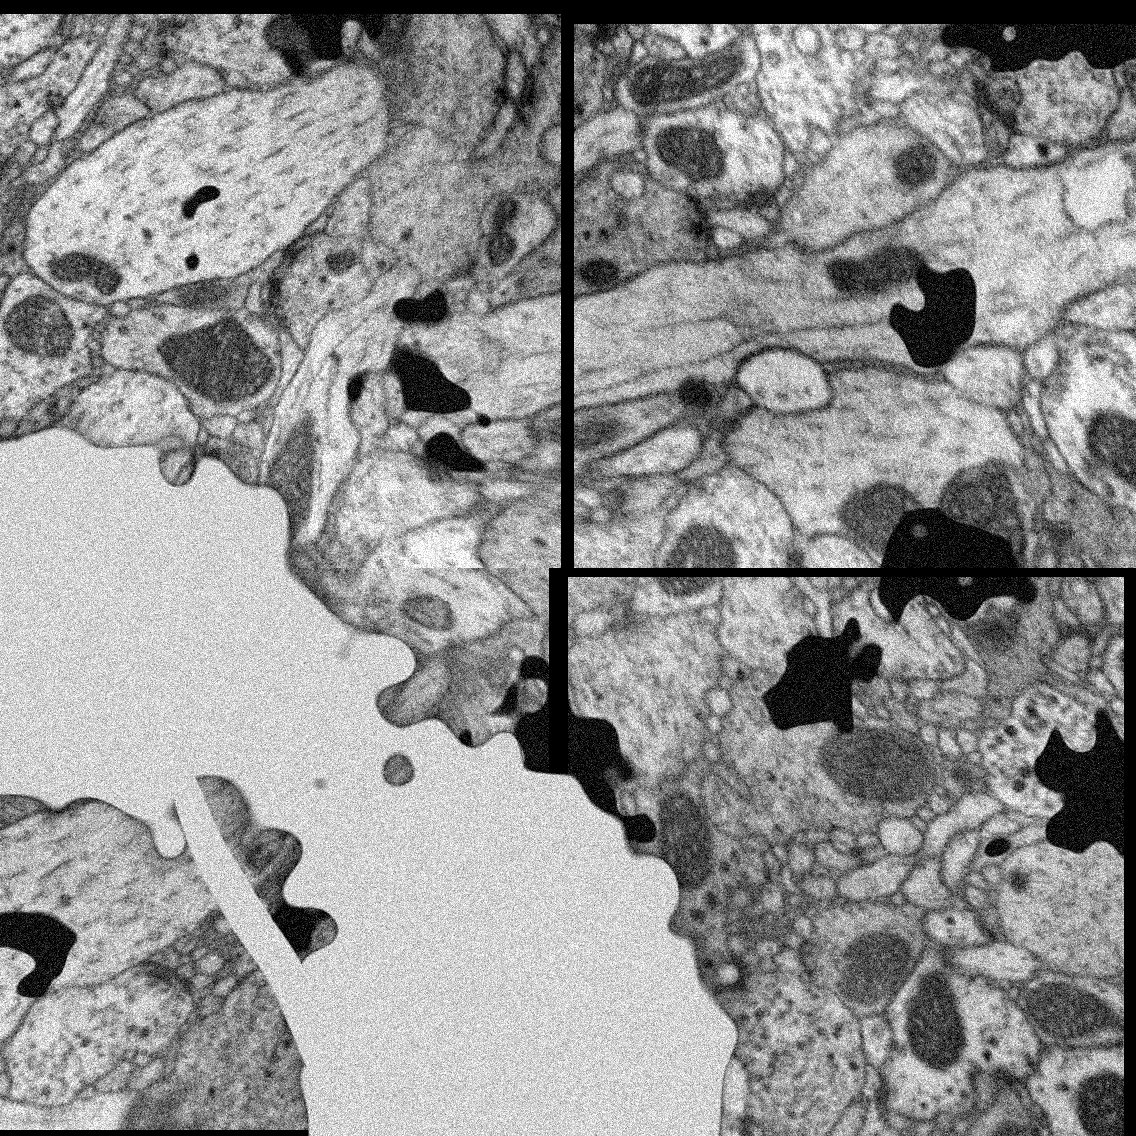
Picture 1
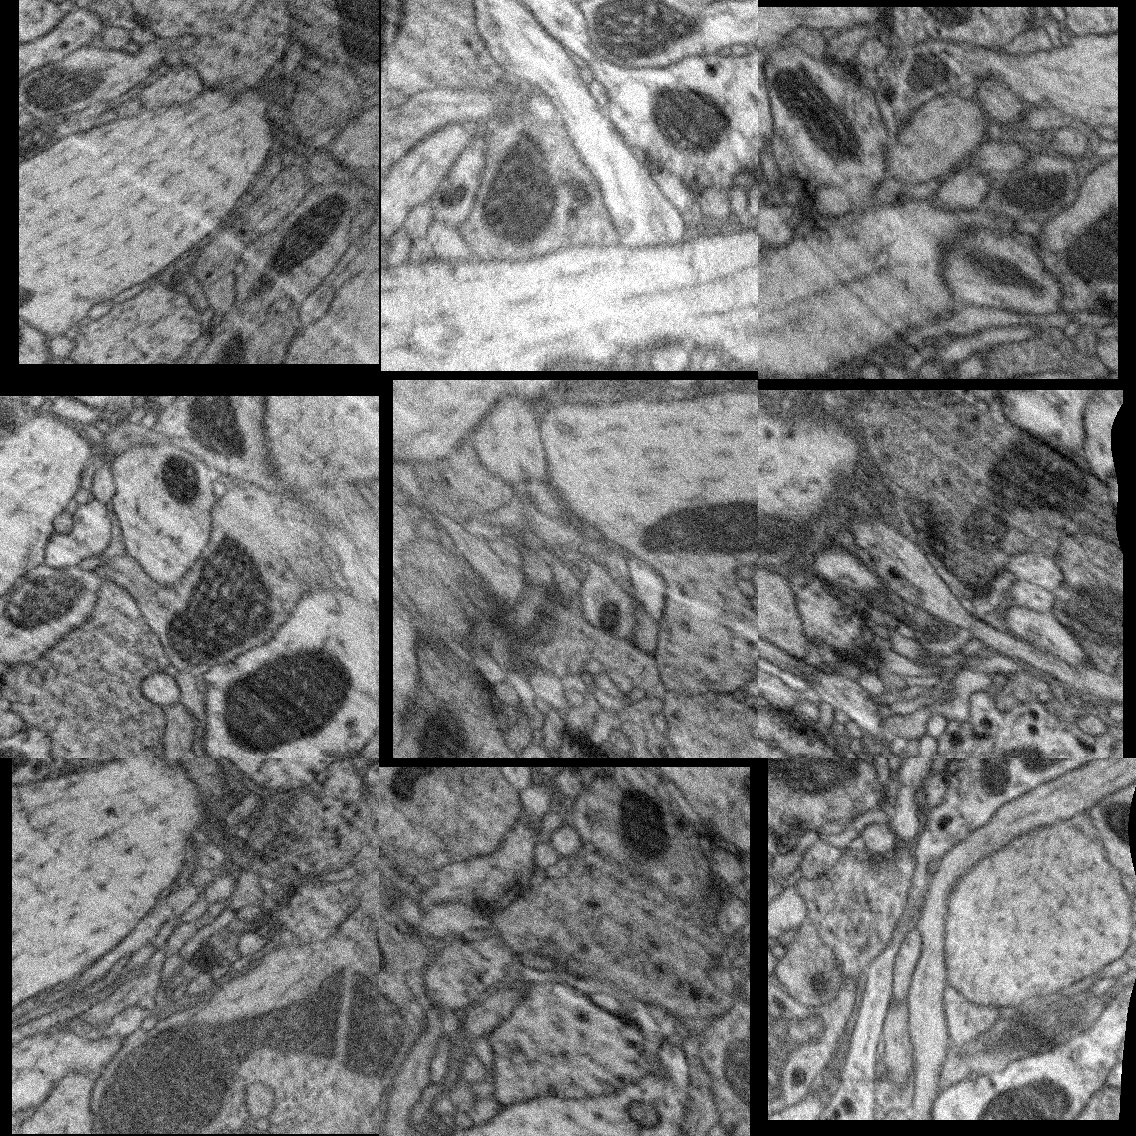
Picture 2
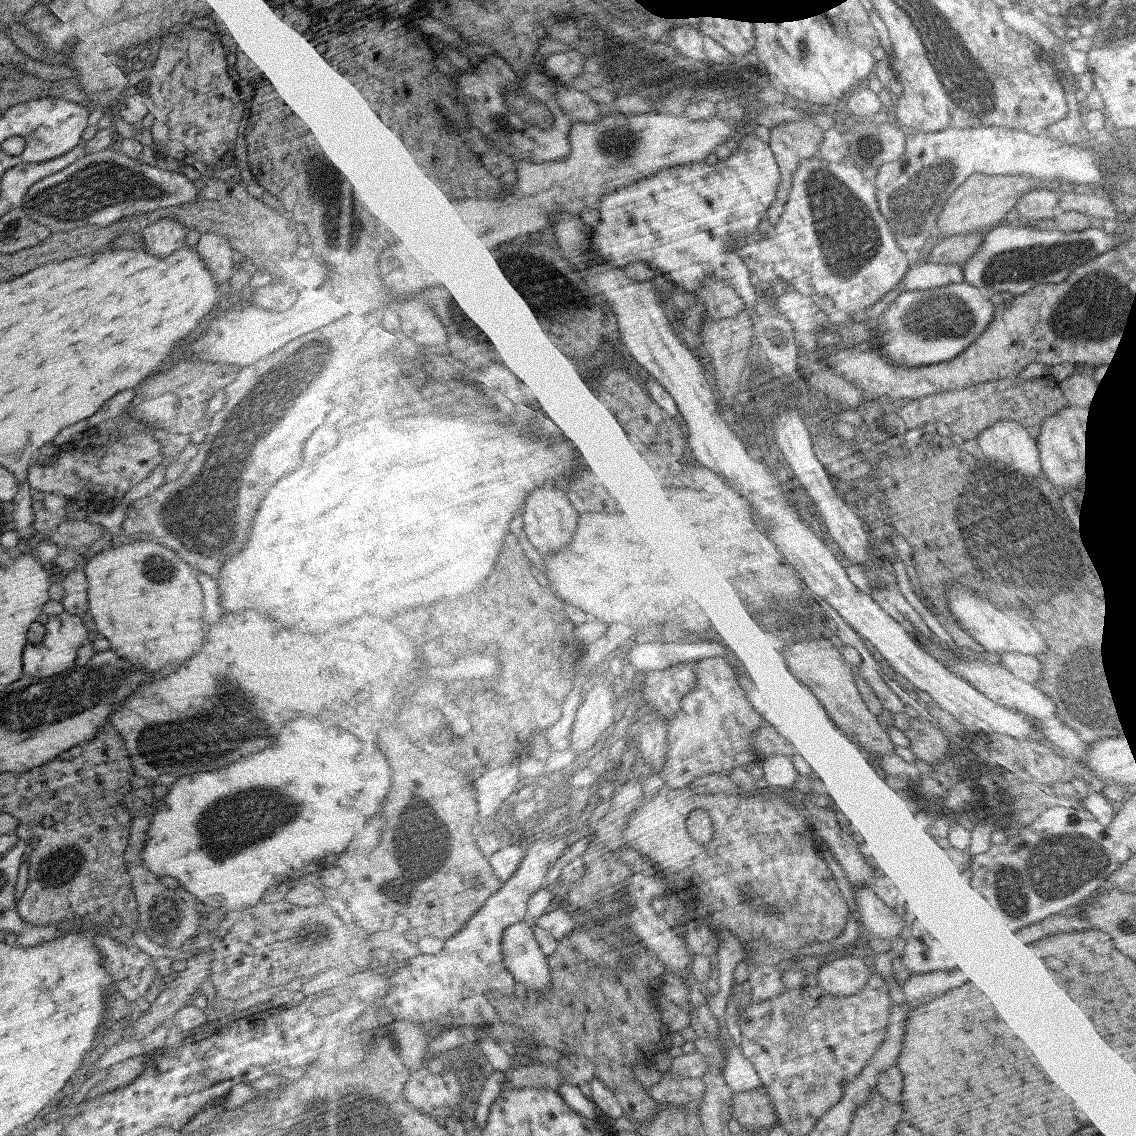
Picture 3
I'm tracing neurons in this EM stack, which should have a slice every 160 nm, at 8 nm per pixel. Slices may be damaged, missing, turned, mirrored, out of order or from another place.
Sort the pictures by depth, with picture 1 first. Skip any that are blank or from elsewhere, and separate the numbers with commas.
1, 2, 3

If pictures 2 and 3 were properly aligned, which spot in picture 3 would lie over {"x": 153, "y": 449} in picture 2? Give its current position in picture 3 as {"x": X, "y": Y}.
{"x": 140, "y": 560}

